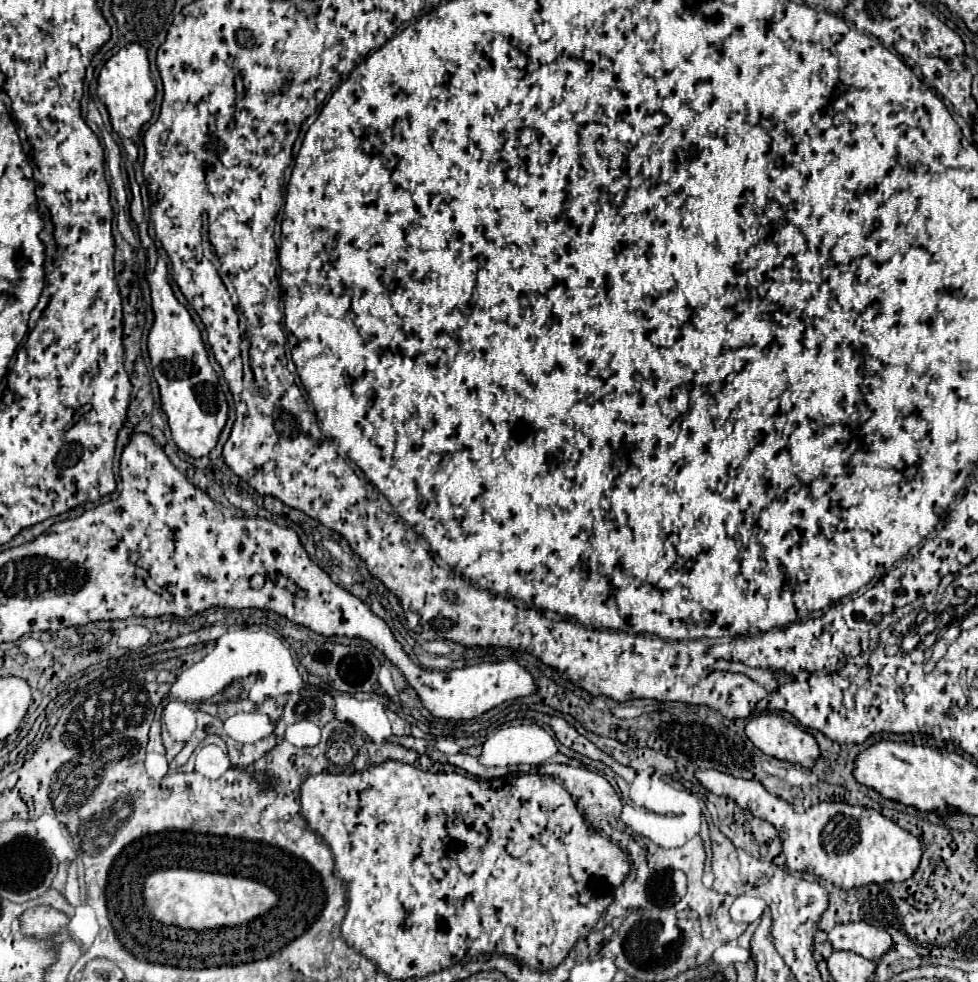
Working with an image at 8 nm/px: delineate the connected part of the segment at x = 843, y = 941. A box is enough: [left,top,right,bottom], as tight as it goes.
[827,921,893,961]

